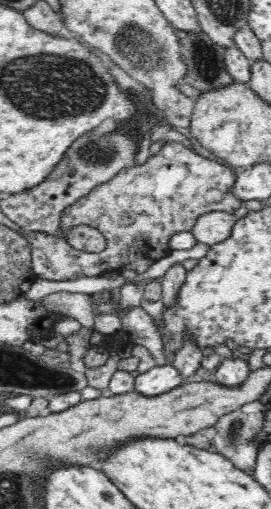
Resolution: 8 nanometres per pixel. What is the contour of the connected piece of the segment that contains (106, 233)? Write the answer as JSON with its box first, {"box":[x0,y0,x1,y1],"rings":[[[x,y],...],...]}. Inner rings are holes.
{"box":[24,142,242,281],"rings":[[[166,142],[161,148],[143,165],[126,167],[66,207],[56,235],[45,231],[24,233],[30,244],[35,276],[50,281],[74,281],[112,271],[132,270],[140,275],[168,256],[173,251],[170,238],[182,231],[191,232],[198,217],[211,211],[233,214],[242,205],[233,192],[237,175],[230,167],[212,163],[180,142]],[[79,225],[96,228],[104,236],[106,247],[98,253],[72,248],[65,233]]]}

